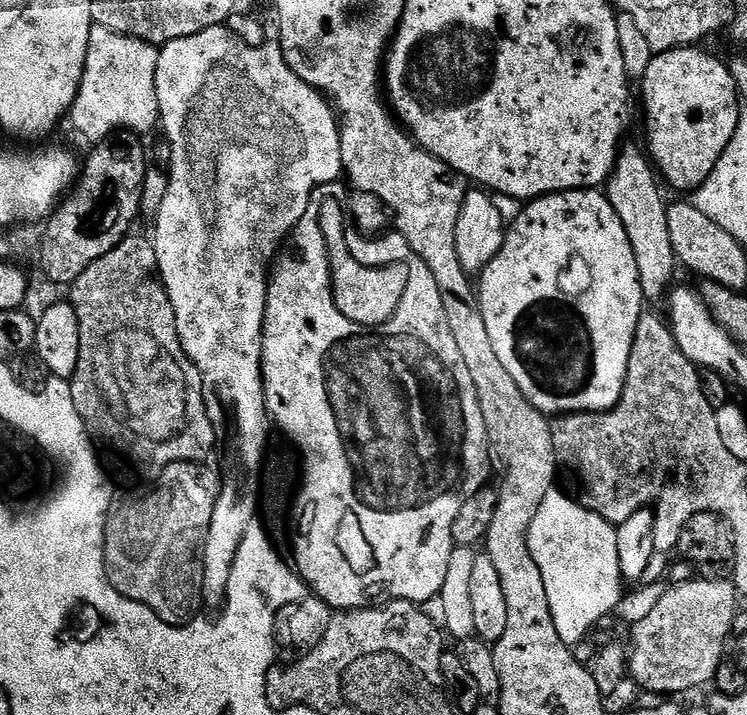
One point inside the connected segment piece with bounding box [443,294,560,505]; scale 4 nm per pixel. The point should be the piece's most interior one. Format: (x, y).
(521, 440)

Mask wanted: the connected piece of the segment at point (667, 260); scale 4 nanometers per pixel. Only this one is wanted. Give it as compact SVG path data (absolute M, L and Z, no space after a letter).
M627 148L621 149L618 154L616 166L606 186L606 195L630 234L644 296L652 302L669 293L674 272L678 269L669 230L670 204L669 201L666 202L666 194L669 195L670 190L667 181L660 175L659 169L652 165L645 151L643 153L638 148Z

